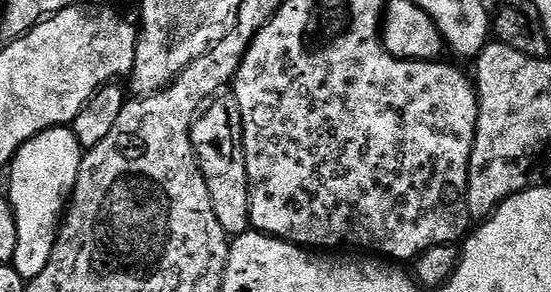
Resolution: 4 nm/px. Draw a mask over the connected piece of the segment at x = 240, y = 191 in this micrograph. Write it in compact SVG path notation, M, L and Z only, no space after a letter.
M233 97L216 98L206 104L205 110L191 126L191 144L199 158L199 168L209 185L209 197L221 229L228 237L243 235L252 230L249 217L249 173L245 169L243 148L243 118L241 109Z

